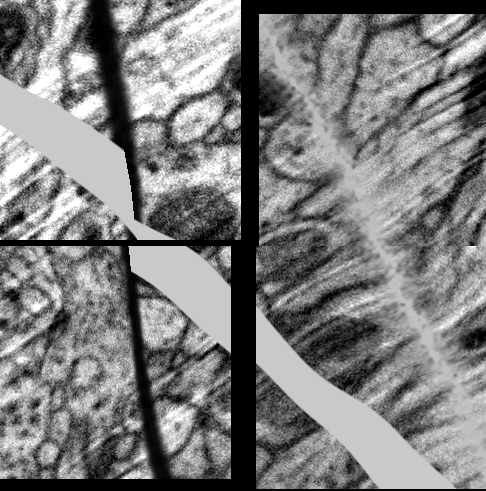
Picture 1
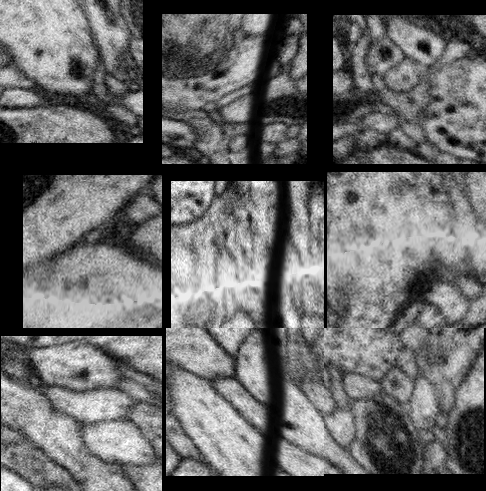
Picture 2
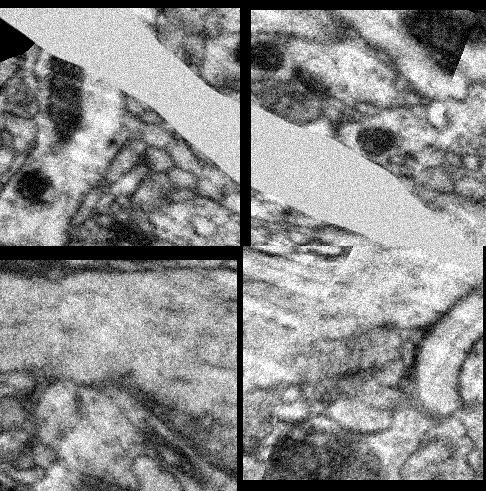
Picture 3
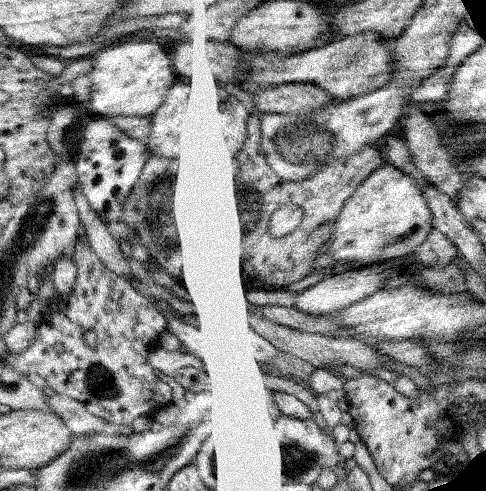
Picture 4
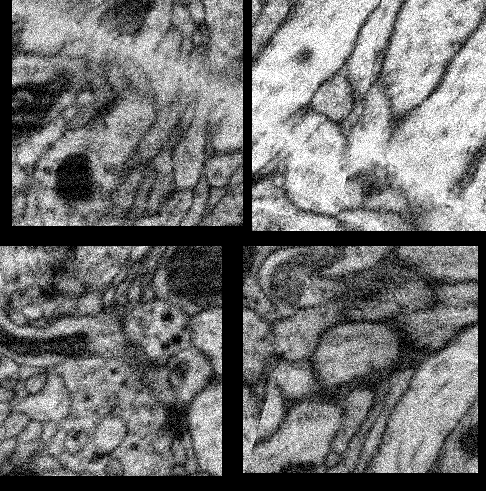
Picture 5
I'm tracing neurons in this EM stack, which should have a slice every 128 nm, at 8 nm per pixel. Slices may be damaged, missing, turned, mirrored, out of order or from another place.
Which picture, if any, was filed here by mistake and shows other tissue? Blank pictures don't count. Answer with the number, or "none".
3

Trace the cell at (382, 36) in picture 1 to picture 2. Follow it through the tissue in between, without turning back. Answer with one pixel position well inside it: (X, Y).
(23, 3)

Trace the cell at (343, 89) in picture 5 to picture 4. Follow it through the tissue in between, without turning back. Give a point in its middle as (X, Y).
(436, 251)

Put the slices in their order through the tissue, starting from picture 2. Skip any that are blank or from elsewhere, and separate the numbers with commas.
2, 4, 5, 1

